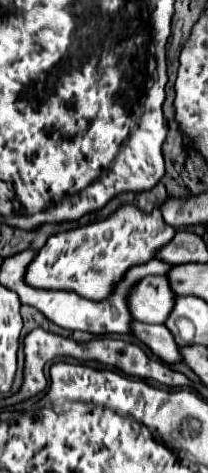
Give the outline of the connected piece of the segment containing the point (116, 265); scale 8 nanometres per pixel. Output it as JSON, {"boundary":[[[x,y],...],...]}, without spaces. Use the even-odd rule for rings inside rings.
{"boundary":[[[124,205],[100,223],[94,222],[86,227],[52,235],[30,263],[26,283],[38,289],[74,291],[86,299],[108,297],[114,283],[120,281],[132,265],[150,261],[154,253],[174,237],[174,233],[176,229],[162,219],[160,209],[142,213],[132,205]]]}

